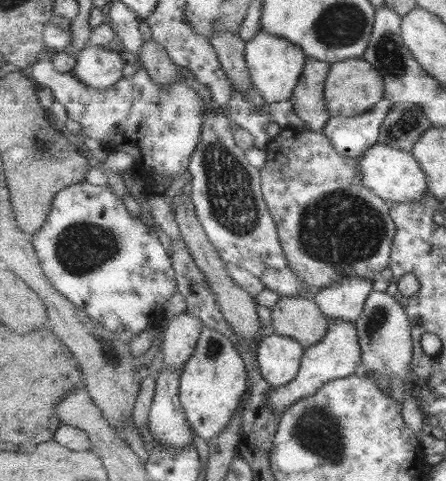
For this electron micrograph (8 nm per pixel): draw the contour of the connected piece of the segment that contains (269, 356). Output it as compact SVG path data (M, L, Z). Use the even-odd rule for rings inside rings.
M276 332L264 337L257 350L263 378L274 388L289 384L298 375L306 349L294 337Z

